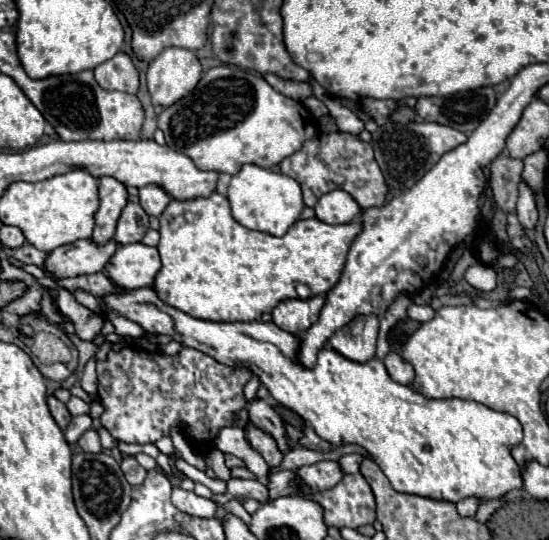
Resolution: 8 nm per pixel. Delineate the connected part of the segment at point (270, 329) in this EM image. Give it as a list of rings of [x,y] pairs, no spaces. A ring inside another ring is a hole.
[[[151,287],[127,291],[123,295],[105,295],[103,307],[113,309],[115,313],[139,323],[149,333],[171,335],[177,343],[203,351],[221,363],[251,369],[269,389],[269,393],[279,403],[299,413],[307,423],[311,423],[311,427],[321,439],[329,441],[333,447],[341,447],[343,443],[359,445],[371,457],[375,457],[375,463],[381,467],[393,489],[399,493],[421,495],[451,503],[457,503],[465,497],[477,497],[481,503],[485,503],[491,499],[501,499],[513,489],[523,489],[521,469],[511,455],[511,449],[517,447],[523,439],[523,429],[521,423],[509,413],[493,411],[475,401],[427,399],[411,387],[395,383],[385,371],[383,361],[371,359],[367,363],[355,363],[351,359],[345,359],[331,347],[323,347],[319,351],[315,369],[305,369],[295,359],[299,345],[297,337],[285,333],[283,329],[277,329],[275,323],[213,323],[195,319],[177,309],[175,317],[171,317],[167,305],[157,297]]]

